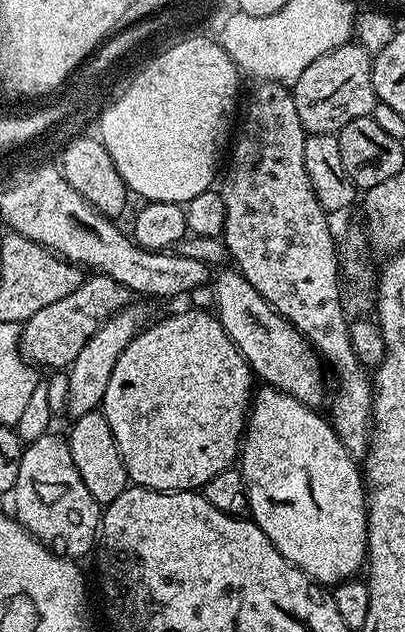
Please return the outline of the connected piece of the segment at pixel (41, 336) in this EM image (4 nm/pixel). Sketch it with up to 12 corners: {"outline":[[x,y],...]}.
{"outline":[[92,274],[23,321],[20,353],[64,370],[130,293]]}

